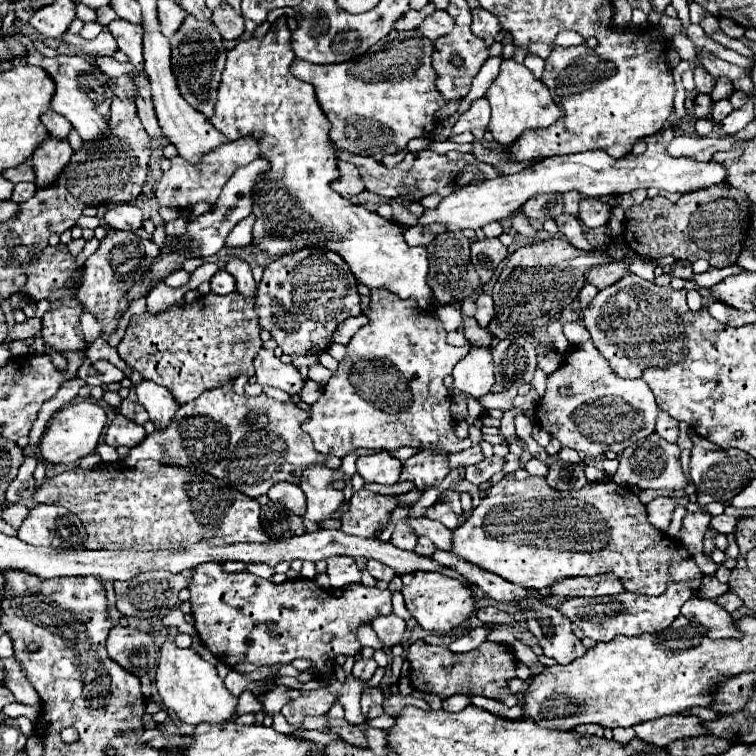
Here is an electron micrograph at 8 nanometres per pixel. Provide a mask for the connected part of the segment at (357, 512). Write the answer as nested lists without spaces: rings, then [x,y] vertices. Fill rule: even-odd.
[[[355,491],[349,499],[349,509],[341,517],[343,531],[351,535],[377,537],[387,527],[387,517],[399,503],[391,495],[377,495],[371,491]]]

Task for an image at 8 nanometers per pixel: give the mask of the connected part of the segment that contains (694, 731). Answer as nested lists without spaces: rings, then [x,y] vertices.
[[[673,715],[673,717],[659,717],[655,721],[645,721],[635,725],[635,733],[639,739],[667,747],[669,743],[683,739],[683,737],[697,737],[697,735],[707,735],[703,727],[699,727],[701,719],[695,715]]]

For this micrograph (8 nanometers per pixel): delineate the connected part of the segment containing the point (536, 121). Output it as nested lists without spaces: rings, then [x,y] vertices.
[[[513,59],[501,63],[501,71],[487,89],[485,99],[491,103],[491,121],[487,127],[493,139],[505,147],[513,145],[523,131],[545,129],[553,125],[561,115],[561,107],[551,99],[547,85],[535,79],[525,65],[519,65]]]

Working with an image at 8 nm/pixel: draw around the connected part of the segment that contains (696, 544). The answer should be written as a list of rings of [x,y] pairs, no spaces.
[[[687,513],[681,527],[681,543],[691,551],[691,557],[697,561],[701,571],[717,571],[717,565],[713,561],[705,561],[703,555],[703,533],[711,521],[709,513]]]

